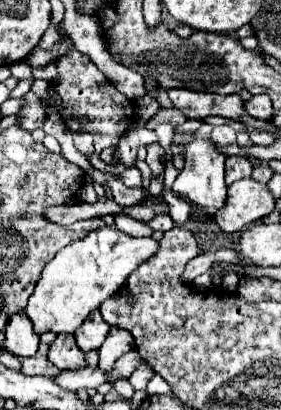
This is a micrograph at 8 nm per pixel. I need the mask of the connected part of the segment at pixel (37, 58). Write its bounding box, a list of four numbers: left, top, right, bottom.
[26,44,60,68]

